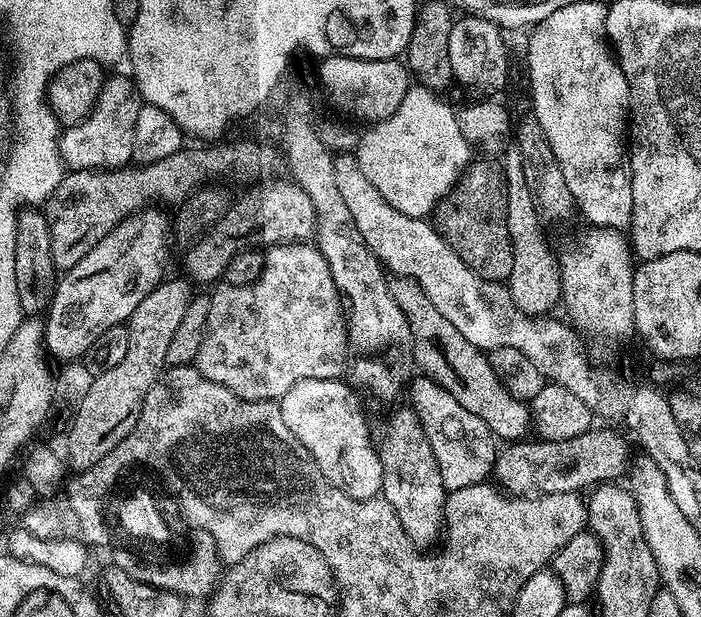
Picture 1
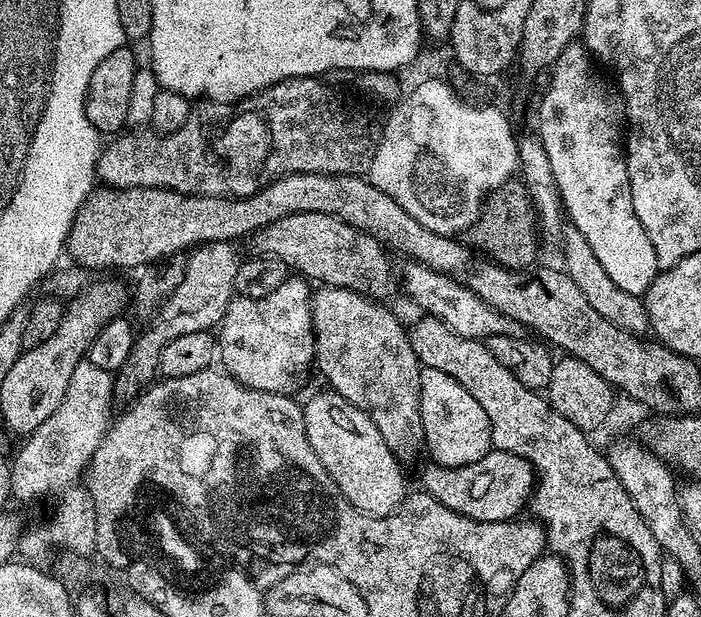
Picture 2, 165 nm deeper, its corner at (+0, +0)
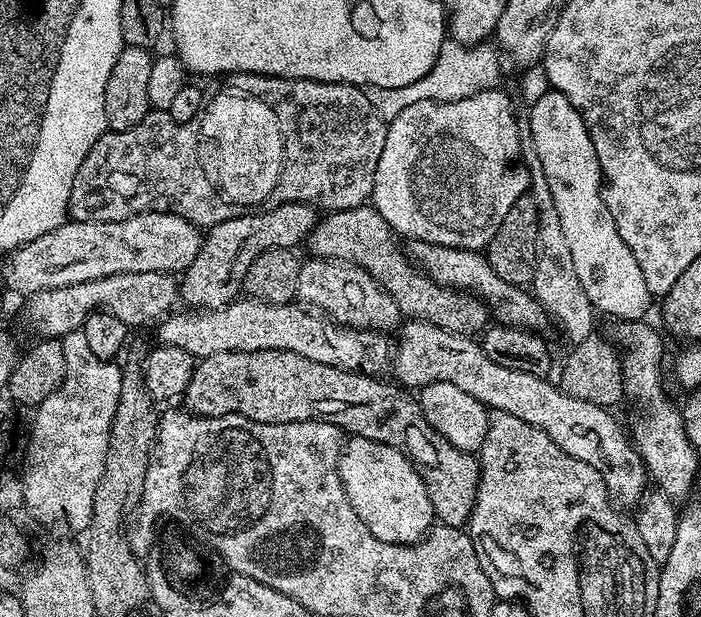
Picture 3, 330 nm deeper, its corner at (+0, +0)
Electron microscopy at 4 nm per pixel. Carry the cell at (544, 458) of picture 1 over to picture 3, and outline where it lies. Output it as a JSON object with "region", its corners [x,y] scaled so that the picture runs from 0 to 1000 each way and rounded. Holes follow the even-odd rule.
{"region":[[[408,567],[300,574],[275,595],[265,661],[282,674],[340,671],[381,687],[468,681],[502,707],[569,726],[599,757],[621,841],[641,856],[662,856],[679,818],[686,767],[683,744],[636,716],[608,684],[608,671],[602,671],[592,640],[563,621],[546,622],[531,609],[535,608],[442,587],[442,580]]]}

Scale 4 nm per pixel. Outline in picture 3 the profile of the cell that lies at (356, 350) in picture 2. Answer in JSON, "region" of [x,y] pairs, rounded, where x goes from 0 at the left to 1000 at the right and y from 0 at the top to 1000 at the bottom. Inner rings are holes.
{"region":[[[435,420],[428,431],[422,478],[435,494],[455,502],[482,525],[495,525],[499,532],[553,535],[548,532],[562,530],[563,533],[573,519],[565,486],[556,483],[553,473],[534,459],[522,436],[486,421]]]}

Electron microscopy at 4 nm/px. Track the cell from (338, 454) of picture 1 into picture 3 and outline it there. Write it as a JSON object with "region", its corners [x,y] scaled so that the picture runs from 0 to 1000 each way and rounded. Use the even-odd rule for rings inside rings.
{"region":[[[502,707],[492,718],[489,733],[482,741],[485,773],[491,783],[491,801],[505,820],[511,840],[545,878],[558,882],[598,882],[619,854],[619,831],[611,789],[599,773],[599,759],[582,744],[569,726],[559,726],[545,716],[524,713],[515,707]]]}

